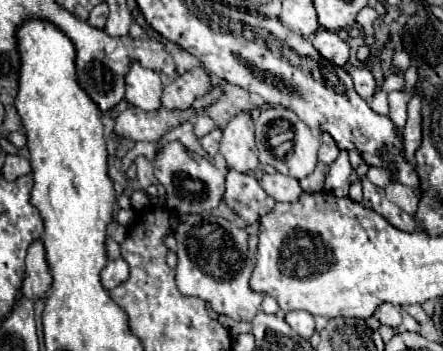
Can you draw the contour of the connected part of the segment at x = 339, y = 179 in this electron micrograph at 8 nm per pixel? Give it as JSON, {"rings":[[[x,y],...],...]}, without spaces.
{"rings":[[[341,151],[337,161],[329,165],[327,177],[325,177],[325,191],[337,195],[337,197],[347,197],[349,193],[349,177],[353,173],[353,167],[347,159],[347,151]]]}

